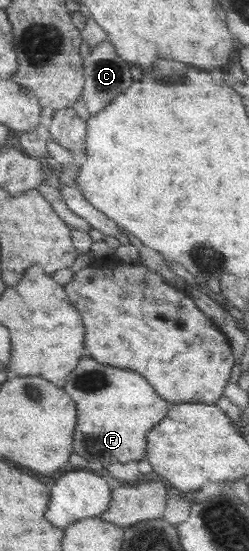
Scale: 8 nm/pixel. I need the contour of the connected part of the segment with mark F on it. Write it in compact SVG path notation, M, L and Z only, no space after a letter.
M87 355L81 360L77 373L69 376L69 393L77 401L81 421L77 429L77 453L88 461L101 461L107 470L113 461L129 463L147 459L149 433L169 416L173 403L167 401L136 370L105 365Z

